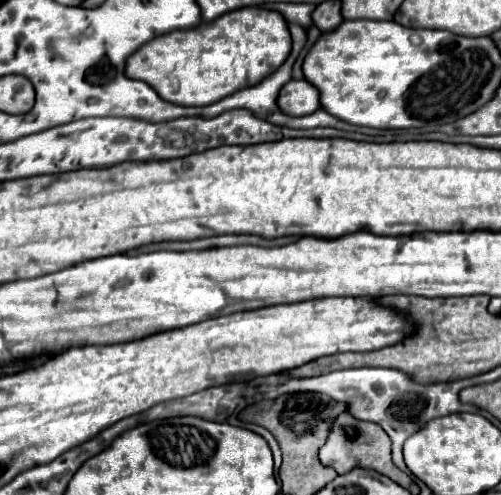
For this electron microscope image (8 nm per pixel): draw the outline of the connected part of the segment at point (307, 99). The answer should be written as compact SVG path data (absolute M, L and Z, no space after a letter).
M302 79L302 81L288 81L280 89L278 107L286 115L294 115L294 117L310 115L310 113L314 113L314 109L320 109L320 93L306 79Z

